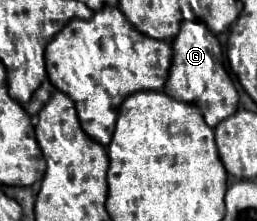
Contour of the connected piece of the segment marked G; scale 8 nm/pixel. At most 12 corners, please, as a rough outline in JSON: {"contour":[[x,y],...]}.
{"contour":[[185,21],[165,93],[215,127],[237,111],[217,37]]}

